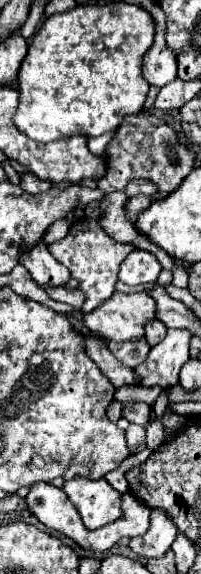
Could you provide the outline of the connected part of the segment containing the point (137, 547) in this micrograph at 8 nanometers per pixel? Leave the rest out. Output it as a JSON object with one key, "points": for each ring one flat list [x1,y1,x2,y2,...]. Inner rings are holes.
{"points":[[151,510,151,526,147,534,131,538,129,546,139,556,159,558,171,548,175,534,177,534,177,528,175,524,171,524,171,518,167,516,167,512]]}

